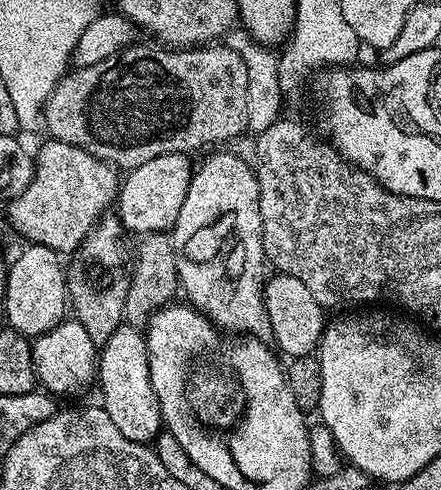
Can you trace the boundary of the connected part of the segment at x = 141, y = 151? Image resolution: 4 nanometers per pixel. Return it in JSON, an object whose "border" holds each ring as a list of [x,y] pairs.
{"border":[[[133,46],[130,48],[125,48],[122,52],[117,52],[115,56],[111,56],[110,58],[106,58],[102,62],[98,62],[94,66],[86,66],[85,68],[76,68],[75,70],[69,71],[59,82],[56,83],[56,89],[52,91],[48,96],[48,101],[44,103],[44,123],[43,127],[45,129],[48,128],[47,135],[54,140],[61,140],[62,142],[66,142],[70,146],[78,146],[78,150],[86,150],[86,154],[94,154],[94,158],[98,158],[102,162],[106,162],[107,164],[111,164],[113,168],[117,170],[131,170],[138,166],[142,166],[144,162],[148,162],[152,158],[156,158],[158,155],[164,154],[193,154],[192,152],[196,152],[199,148],[204,148],[207,144],[216,144],[212,146],[220,146],[223,140],[232,140],[235,136],[240,136],[243,133],[247,133],[248,129],[248,95],[250,93],[250,64],[248,64],[243,59],[245,58],[241,53],[236,52],[234,49],[227,48],[225,46],[201,46],[199,48],[182,48],[179,50],[169,50],[164,46],[155,46],[156,48],[140,48],[141,46]]]}

